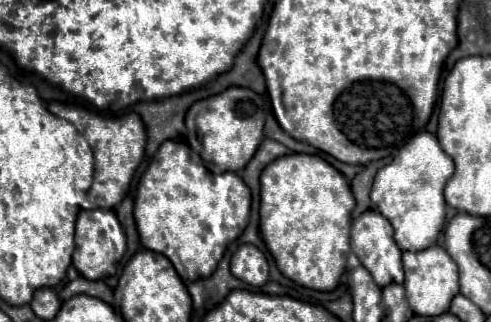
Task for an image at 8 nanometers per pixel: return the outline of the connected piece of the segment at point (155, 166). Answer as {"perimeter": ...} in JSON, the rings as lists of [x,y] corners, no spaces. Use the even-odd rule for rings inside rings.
{"perimeter":[[[166,141],[152,157],[150,167],[140,179],[134,203],[134,219],[140,233],[140,243],[156,253],[166,255],[184,281],[208,279],[226,247],[246,229],[250,217],[250,189],[236,173],[210,173],[202,163],[190,157],[190,147],[178,141]]]}

